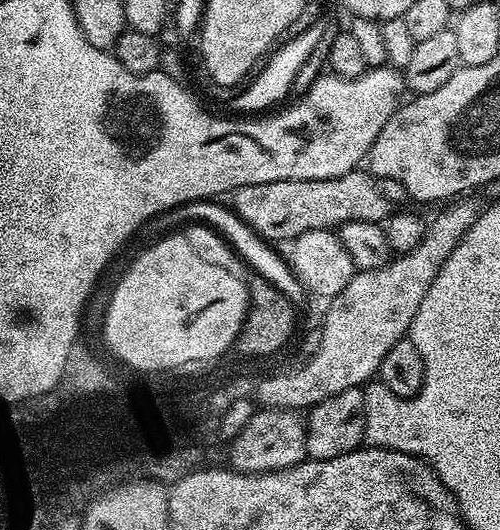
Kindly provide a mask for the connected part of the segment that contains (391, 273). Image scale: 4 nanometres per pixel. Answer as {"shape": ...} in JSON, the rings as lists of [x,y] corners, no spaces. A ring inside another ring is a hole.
{"shape":[[[466,200],[451,201],[443,214],[429,219],[424,240],[412,252],[395,257],[375,270],[357,271],[352,281],[335,298],[329,299],[318,351],[295,374],[259,381],[256,386],[259,407],[306,412],[316,403],[328,400],[328,396],[336,396],[336,392],[366,386],[377,375],[384,356],[388,356],[388,348],[409,335],[416,312],[424,296],[436,285],[448,256],[452,256],[460,240],[476,224],[480,206],[462,201]]]}

